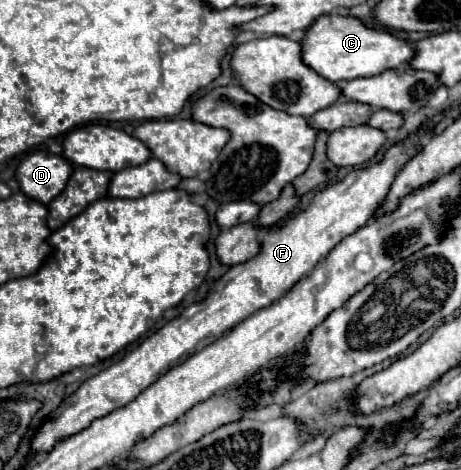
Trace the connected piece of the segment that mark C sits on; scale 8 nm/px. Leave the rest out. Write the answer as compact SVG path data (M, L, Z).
M320 16L302 40L302 60L320 76L332 82L352 80L360 76L374 76L388 68L398 68L416 56L410 40L396 38L394 34L366 26L356 16Z

